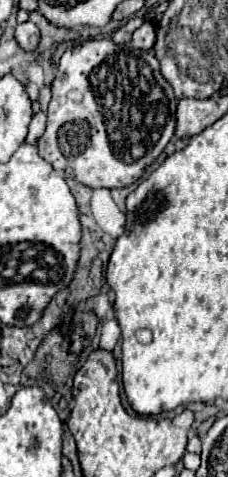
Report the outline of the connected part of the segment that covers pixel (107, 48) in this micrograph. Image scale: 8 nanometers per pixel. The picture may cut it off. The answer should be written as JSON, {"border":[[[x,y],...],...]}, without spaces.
{"border":[[[88,39],[64,51],[56,79],[52,81],[52,99],[48,103],[48,123],[36,149],[56,171],[80,181],[86,187],[120,189],[138,181],[174,135],[176,105],[172,85],[162,77],[158,59],[152,51],[134,51],[128,45],[116,45],[110,39]]]}

